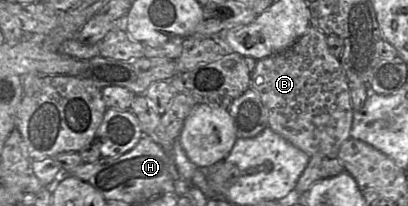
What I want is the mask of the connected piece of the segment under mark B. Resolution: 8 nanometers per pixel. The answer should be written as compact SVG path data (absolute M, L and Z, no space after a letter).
M309 26L306 33L285 51L258 60L251 74L250 88L259 95L267 111L268 127L274 132L310 157L318 154L337 158L341 145L350 138L354 111L348 79L340 60L329 52L326 37L319 29Z

